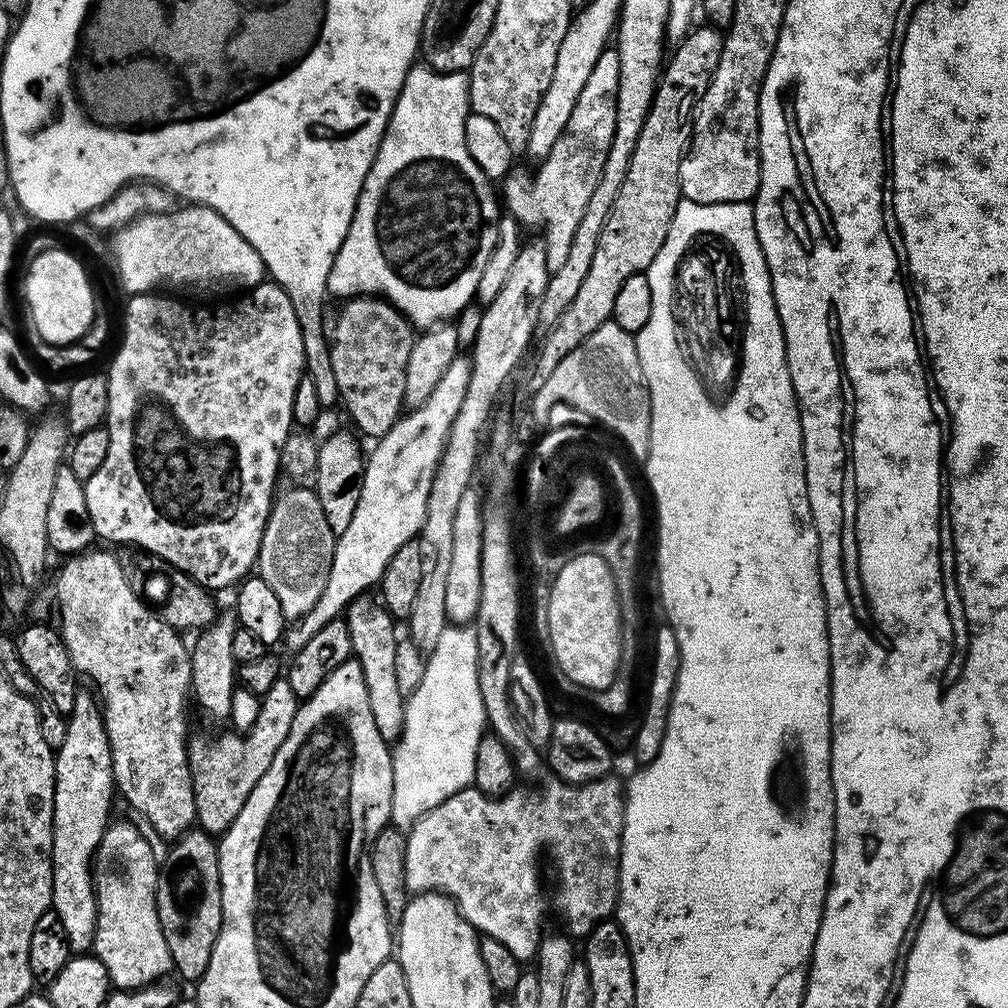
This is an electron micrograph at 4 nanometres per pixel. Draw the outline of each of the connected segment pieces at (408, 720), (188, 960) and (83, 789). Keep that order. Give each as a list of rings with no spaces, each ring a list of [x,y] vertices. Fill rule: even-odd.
[[[468,634],[460,640],[460,645],[456,648],[453,656],[448,656],[448,652],[444,646],[437,646],[432,649],[427,657],[425,673],[422,680],[418,683],[412,696],[407,697],[404,705],[404,728],[400,731],[399,740],[395,741],[394,751],[392,754],[392,769],[394,770],[394,786],[392,787],[392,820],[408,820],[407,822],[415,822],[421,816],[425,816],[430,810],[434,810],[442,802],[446,802],[446,798],[450,798],[454,794],[458,794],[463,788],[469,787],[474,778],[474,754],[478,754],[478,742],[486,735],[486,721],[484,719],[484,707],[482,706],[482,694],[478,694],[478,666],[476,665],[476,637]]]
[[[202,830],[184,833],[172,847],[157,871],[156,909],[175,971],[184,979],[196,982],[208,969],[221,930],[219,849],[213,837]]]
[[[84,688],[79,689],[75,696],[74,708],[68,713],[67,717],[67,730],[66,735],[63,738],[62,746],[55,751],[55,786],[54,786],[54,818],[51,820],[52,825],[52,848],[51,848],[51,902],[52,911],[58,914],[59,922],[62,923],[64,936],[67,938],[67,944],[69,951],[74,954],[87,953],[92,946],[94,930],[97,924],[97,902],[94,876],[92,873],[92,865],[95,859],[96,848],[99,846],[104,832],[110,823],[110,808],[112,806],[112,798],[116,796],[115,780],[113,778],[113,758],[110,754],[110,742],[109,736],[106,734],[106,728],[104,724],[104,715],[101,710],[99,701],[95,698],[95,695],[89,690]]]

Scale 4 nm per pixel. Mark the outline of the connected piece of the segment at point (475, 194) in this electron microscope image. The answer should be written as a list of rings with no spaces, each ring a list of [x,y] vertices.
[[[413,66],[408,71],[408,77],[392,107],[392,117],[388,119],[388,125],[384,131],[382,142],[376,151],[374,162],[370,166],[370,174],[366,174],[366,182],[362,182],[362,190],[356,199],[354,218],[350,222],[350,230],[334,258],[334,266],[330,270],[328,279],[329,293],[334,297],[351,298],[354,296],[375,296],[383,298],[393,304],[399,312],[403,312],[409,321],[417,329],[427,330],[441,322],[451,321],[459,316],[465,307],[473,303],[478,282],[481,281],[482,272],[496,248],[499,238],[498,221],[502,216],[502,208],[498,203],[498,192],[494,189],[493,181],[488,175],[470,158],[470,150],[466,150],[466,118],[470,115],[468,106],[468,78],[462,72],[435,72],[427,66]]]

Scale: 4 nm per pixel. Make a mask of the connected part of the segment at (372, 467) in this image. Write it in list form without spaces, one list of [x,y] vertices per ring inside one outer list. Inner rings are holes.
[[[457,354],[454,362],[450,362],[446,374],[442,374],[442,382],[438,382],[434,394],[430,394],[430,398],[426,398],[426,402],[420,407],[401,415],[396,425],[373,443],[376,445],[373,446],[372,452],[370,448],[366,456],[362,494],[358,494],[358,506],[354,510],[354,518],[350,518],[350,526],[346,526],[346,530],[339,532],[336,537],[336,549],[326,590],[322,590],[322,598],[318,598],[315,606],[287,629],[286,644],[289,644],[292,650],[306,646],[310,638],[318,634],[327,623],[337,619],[357,596],[367,593],[369,591],[367,588],[375,589],[386,570],[386,562],[394,558],[394,550],[419,537],[426,518],[430,486],[433,478],[436,477],[440,455],[444,453],[444,443],[448,440],[448,431],[458,414],[458,406],[462,406],[462,398],[466,398],[466,386],[470,382],[471,373],[471,359],[467,355]]]

